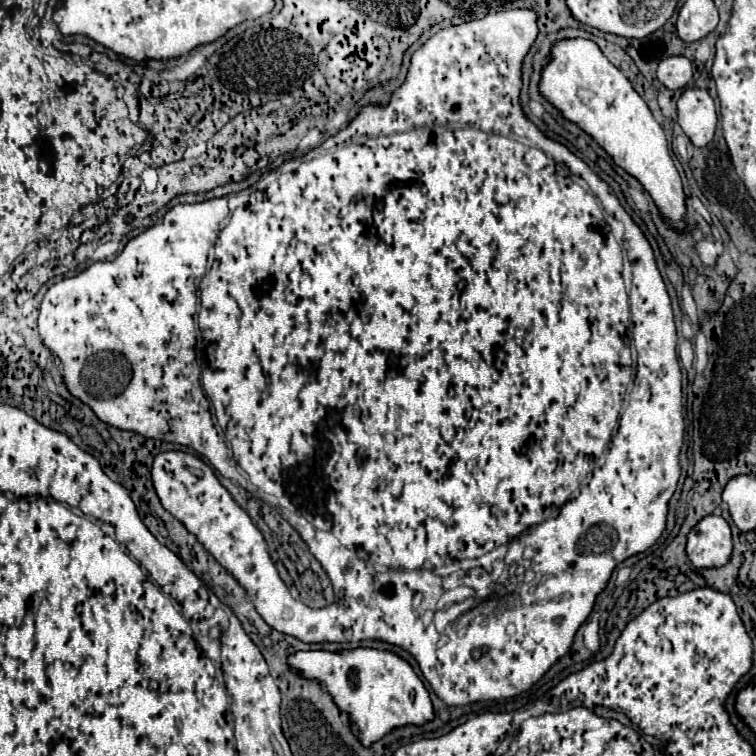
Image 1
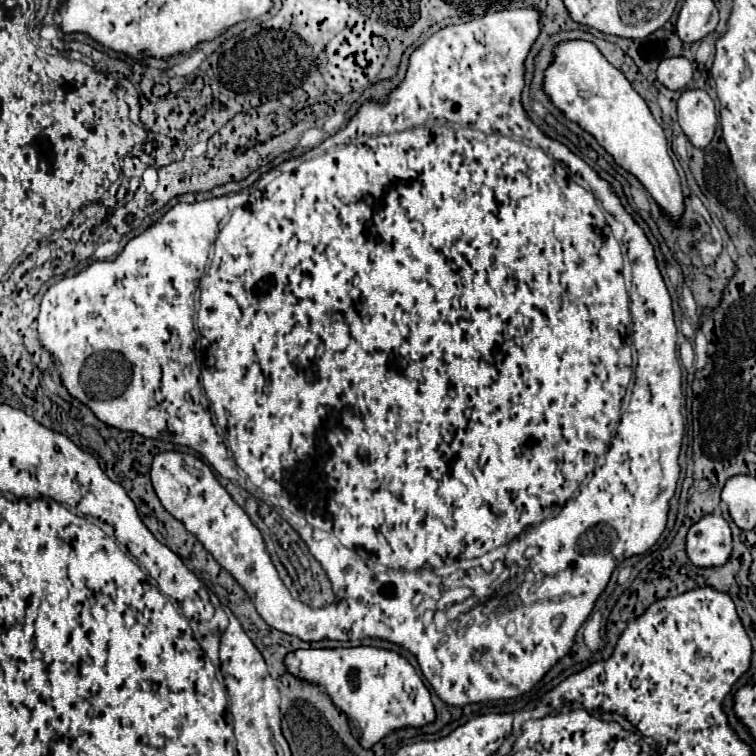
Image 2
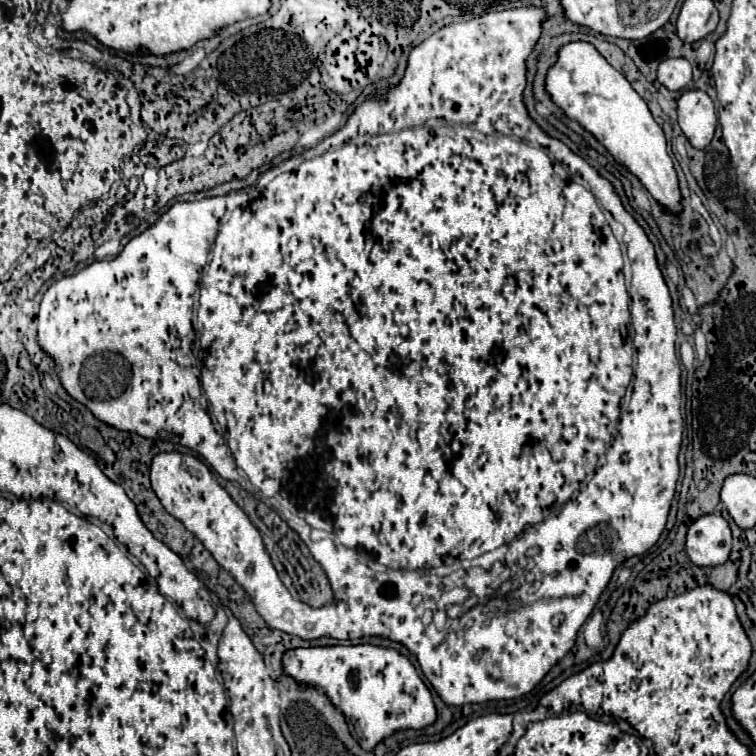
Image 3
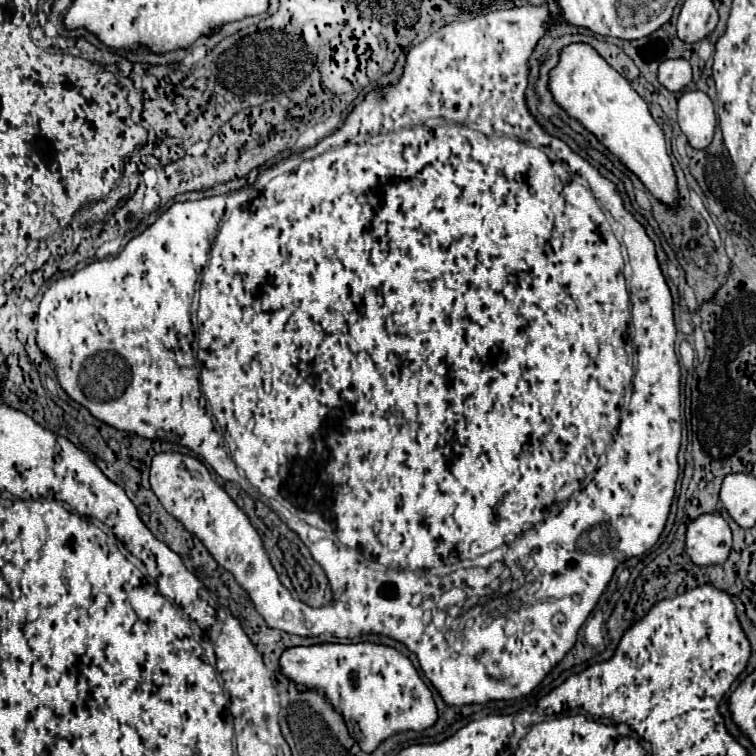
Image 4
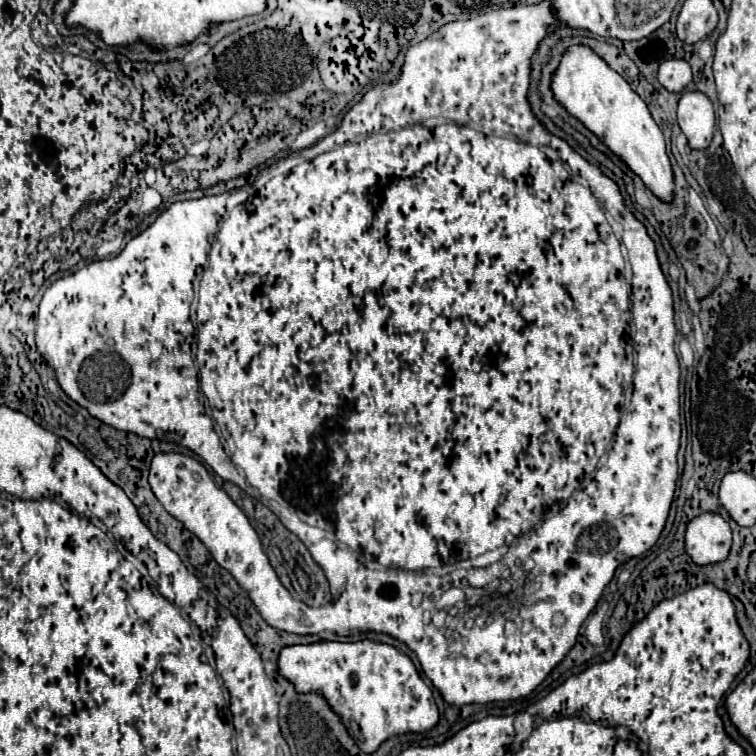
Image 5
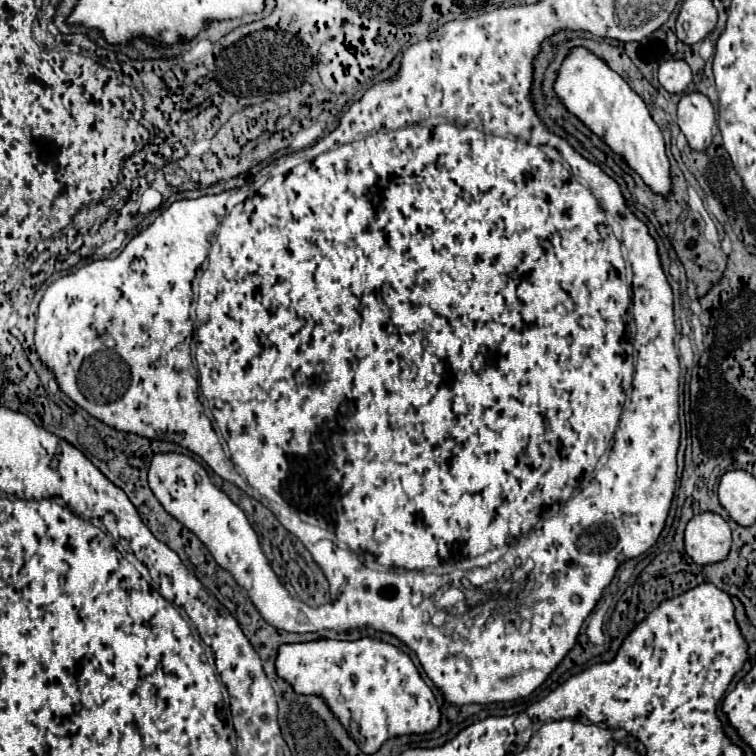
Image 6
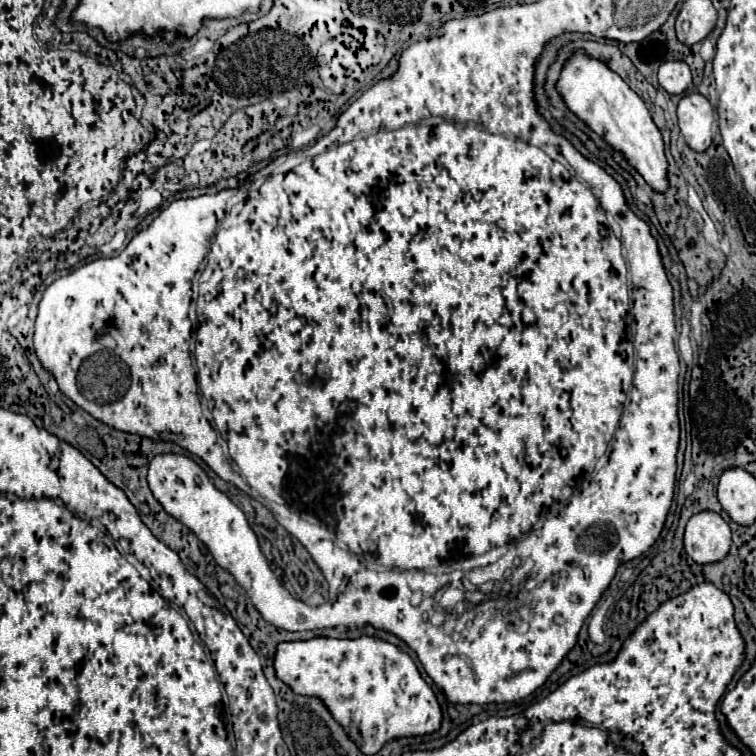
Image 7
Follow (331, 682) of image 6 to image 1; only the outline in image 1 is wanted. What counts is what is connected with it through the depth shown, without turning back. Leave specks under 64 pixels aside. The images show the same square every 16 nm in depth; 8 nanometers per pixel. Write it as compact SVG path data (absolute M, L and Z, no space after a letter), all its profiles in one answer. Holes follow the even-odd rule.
M356 648L346 652L296 652L288 658L294 672L302 676L316 676L324 680L330 696L352 716L352 730L360 736L364 746L374 744L392 728L406 724L424 724L434 718L432 702L422 680L412 666L400 656L374 648Z

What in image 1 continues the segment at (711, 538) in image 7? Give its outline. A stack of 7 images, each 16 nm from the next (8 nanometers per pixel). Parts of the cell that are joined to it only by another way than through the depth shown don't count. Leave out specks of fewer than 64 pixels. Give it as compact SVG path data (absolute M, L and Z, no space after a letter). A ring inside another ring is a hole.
M720 514L702 518L688 534L688 558L696 568L720 568L732 554L732 534Z

